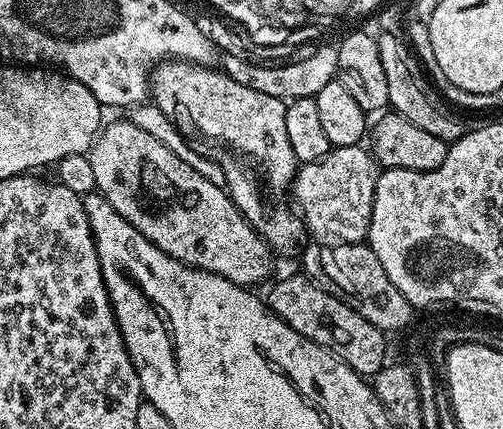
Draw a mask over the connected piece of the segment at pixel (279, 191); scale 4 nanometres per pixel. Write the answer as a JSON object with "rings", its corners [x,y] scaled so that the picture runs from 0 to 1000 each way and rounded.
{"rings":[[[332,138],[314,145],[298,172],[296,224],[306,226],[314,254],[354,298],[354,310],[441,401],[445,438],[465,466],[465,480],[481,494],[485,510],[529,562],[547,592],[590,601],[612,569],[608,520],[581,485],[573,466],[584,427],[588,378],[581,333],[573,333],[573,296],[565,296],[571,238],[541,221],[517,221],[485,193],[469,193],[439,159],[414,152],[384,152],[380,142]]]}

